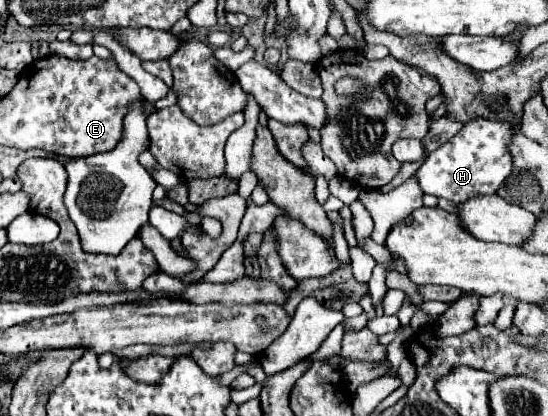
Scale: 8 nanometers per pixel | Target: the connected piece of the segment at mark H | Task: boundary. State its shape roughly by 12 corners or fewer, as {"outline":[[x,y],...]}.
{"outline":[[470,120],[416,172],[462,204],[512,172],[514,126]]}

